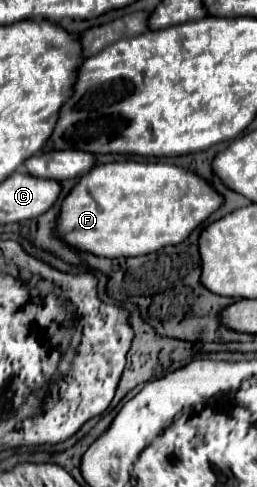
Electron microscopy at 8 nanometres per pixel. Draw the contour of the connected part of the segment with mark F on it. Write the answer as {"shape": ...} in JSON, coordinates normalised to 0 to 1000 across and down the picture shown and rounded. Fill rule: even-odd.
{"shape":[[[459,329],[358,345],[241,415],[226,485],[412,530],[498,530],[716,497],[755,468],[872,423],[872,402],[732,345],[638,333]]]}

